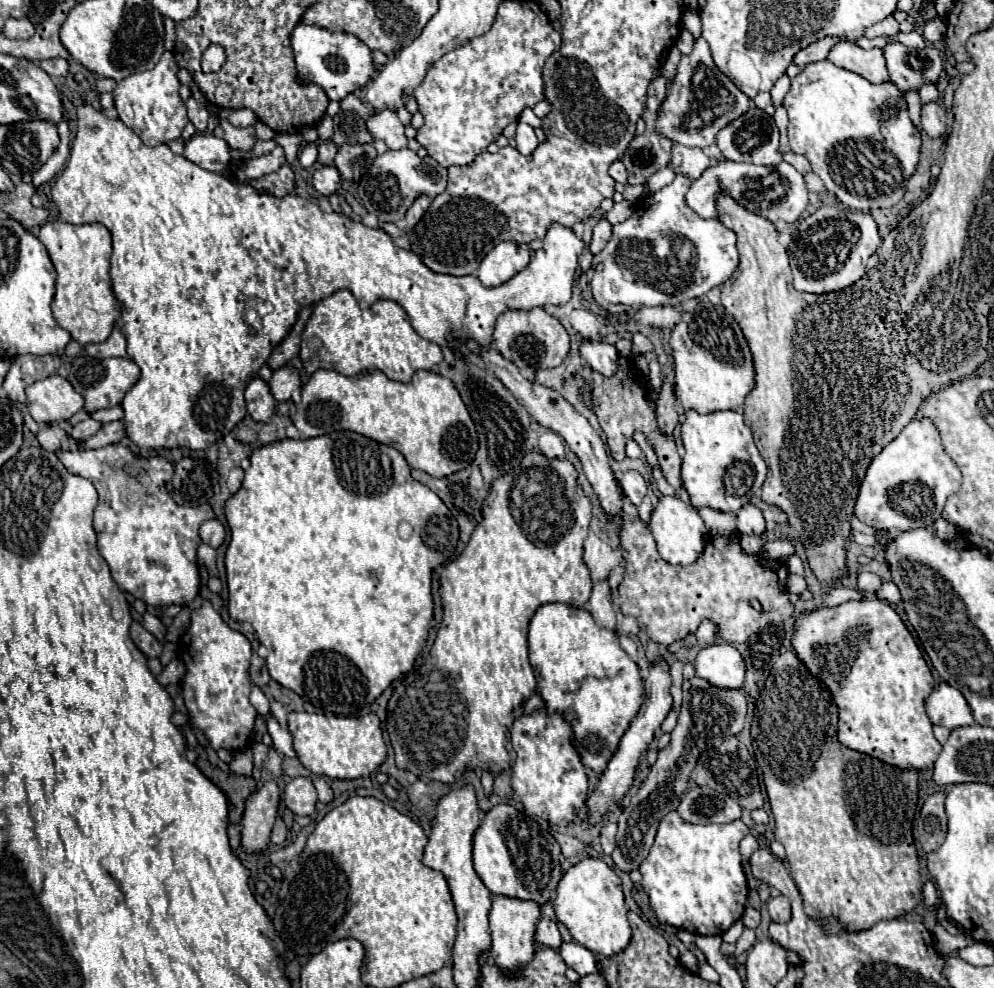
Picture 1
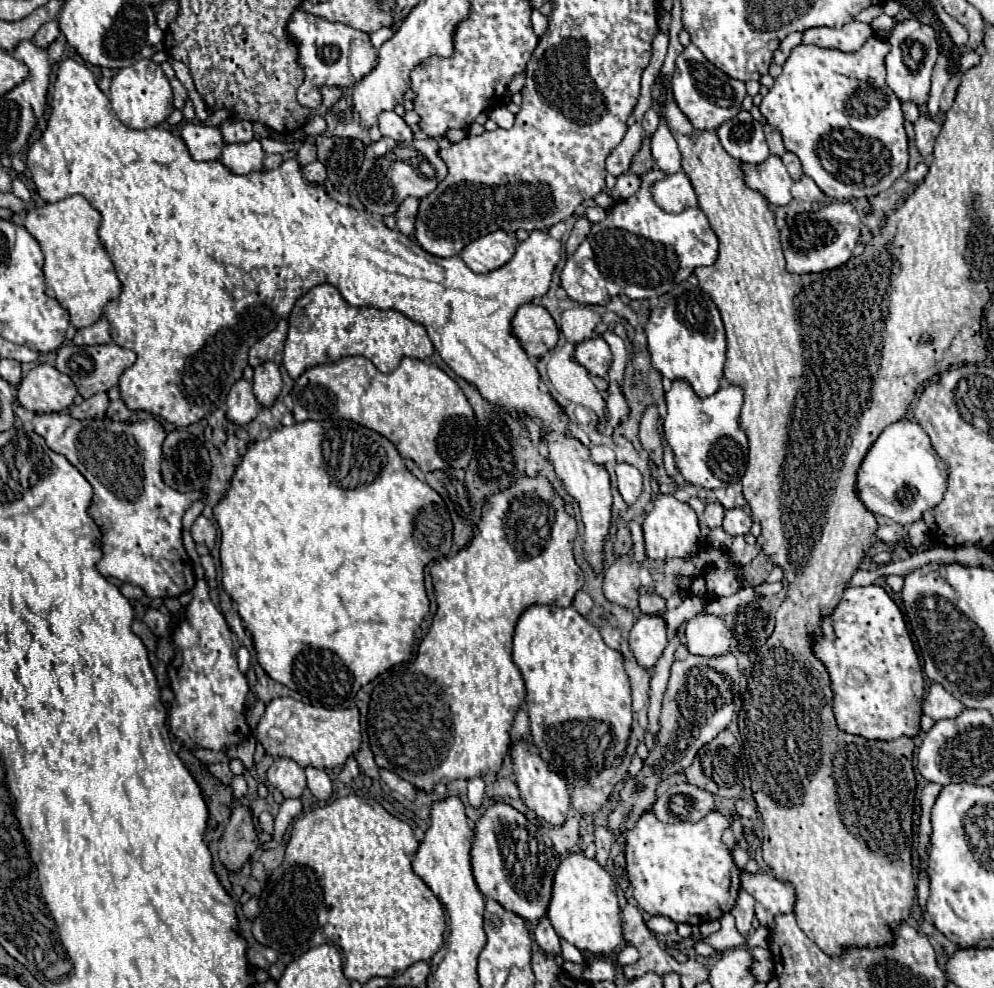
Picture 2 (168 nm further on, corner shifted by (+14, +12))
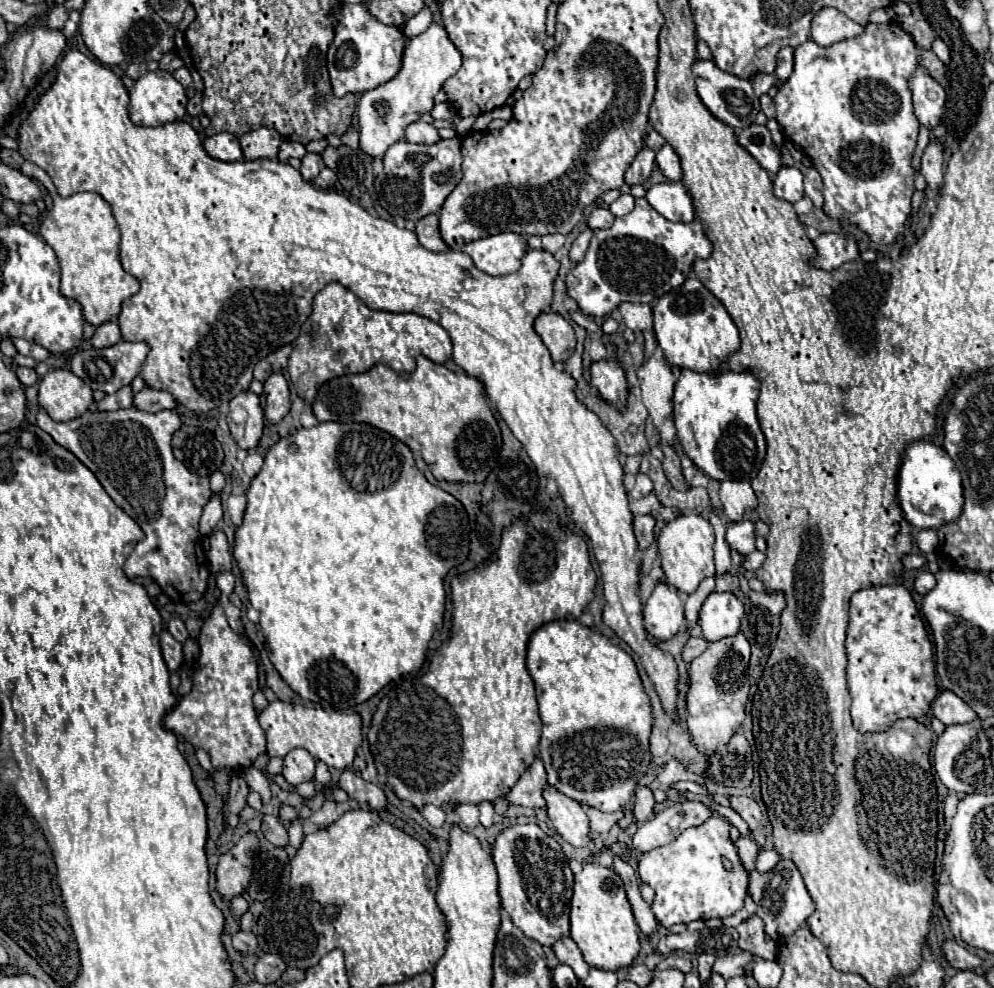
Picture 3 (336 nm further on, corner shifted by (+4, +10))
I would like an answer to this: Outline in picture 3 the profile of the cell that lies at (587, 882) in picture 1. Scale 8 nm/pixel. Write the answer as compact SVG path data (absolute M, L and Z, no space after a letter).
M584 863L582 871L574 875L574 895L570 901L570 937L580 947L584 961L606 971L630 967L640 951L638 933L640 929L626 899L622 879L608 867Z

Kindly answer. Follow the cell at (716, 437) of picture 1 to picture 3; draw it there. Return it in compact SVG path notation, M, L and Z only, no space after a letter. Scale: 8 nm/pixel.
M682 369L674 389L674 423L684 453L710 479L750 481L766 455L766 441L756 419L760 383L752 373L722 369L716 377Z

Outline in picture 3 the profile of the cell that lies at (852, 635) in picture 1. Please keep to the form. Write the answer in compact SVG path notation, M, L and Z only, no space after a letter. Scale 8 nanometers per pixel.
M880 585L868 587L854 593L850 601L850 623L846 631L846 655L848 655L848 691L852 697L852 723L858 731L888 731L900 719L924 719L930 703L934 701L936 687L936 665L932 655L932 643L926 635L922 617L910 591L902 585Z

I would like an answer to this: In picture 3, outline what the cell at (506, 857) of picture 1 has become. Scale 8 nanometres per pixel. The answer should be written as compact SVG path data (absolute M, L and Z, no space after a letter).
M536 823L510 825L496 837L492 857L498 871L502 909L512 917L512 923L540 945L552 945L562 935L568 935L574 879L560 843L546 835Z

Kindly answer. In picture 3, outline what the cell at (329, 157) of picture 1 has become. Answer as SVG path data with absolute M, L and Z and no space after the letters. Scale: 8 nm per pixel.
M306 153L306 155L302 157L300 173L302 173L302 177L304 177L306 181L312 181L312 179L320 173L322 167L324 167L324 161L322 161L322 157L320 157L318 153Z

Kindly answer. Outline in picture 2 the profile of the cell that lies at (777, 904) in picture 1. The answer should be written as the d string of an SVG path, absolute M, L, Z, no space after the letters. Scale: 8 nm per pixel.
M766 871L756 873L740 873L740 887L750 893L756 901L754 913L760 925L768 927L776 915L792 913L796 893L792 883L782 881Z

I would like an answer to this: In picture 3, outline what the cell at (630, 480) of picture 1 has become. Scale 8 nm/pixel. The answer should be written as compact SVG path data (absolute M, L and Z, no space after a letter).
M636 473L636 483L634 483L634 489L630 491L630 495L634 499L642 499L646 495L652 493L652 479L644 473Z

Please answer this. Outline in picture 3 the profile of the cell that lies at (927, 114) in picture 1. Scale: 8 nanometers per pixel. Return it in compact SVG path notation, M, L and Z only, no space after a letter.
M934 137L928 147L924 149L924 155L922 155L922 175L926 177L926 183L934 189L942 187L942 141L938 137Z

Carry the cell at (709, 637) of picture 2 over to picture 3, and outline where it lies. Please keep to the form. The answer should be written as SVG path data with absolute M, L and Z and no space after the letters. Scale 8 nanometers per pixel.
M710 593L700 609L700 629L708 643L732 637L740 631L744 605L732 593Z

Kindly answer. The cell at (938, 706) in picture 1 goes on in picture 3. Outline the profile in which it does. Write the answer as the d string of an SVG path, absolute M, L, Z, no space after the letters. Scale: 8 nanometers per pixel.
M942 691L934 703L932 703L932 713L936 719L940 719L944 725L954 725L954 723L970 723L978 715L952 691Z

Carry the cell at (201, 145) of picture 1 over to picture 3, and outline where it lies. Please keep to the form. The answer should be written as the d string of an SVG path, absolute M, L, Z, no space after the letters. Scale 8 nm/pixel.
M218 133L212 137L206 137L204 149L210 157L218 161L240 161L242 159L242 149L232 133Z

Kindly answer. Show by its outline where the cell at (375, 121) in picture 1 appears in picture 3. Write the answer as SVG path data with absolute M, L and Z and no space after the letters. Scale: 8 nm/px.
M416 121L406 129L406 141L410 141L410 143L428 143L430 145L430 143L440 141L440 135L430 123Z

